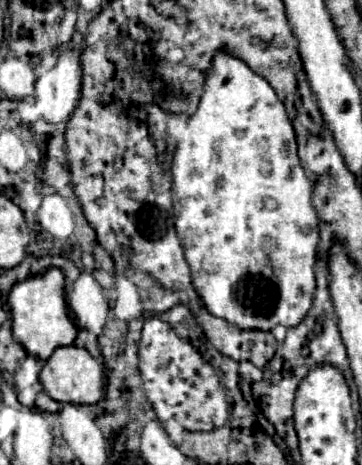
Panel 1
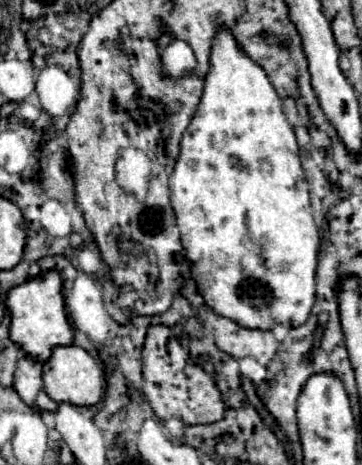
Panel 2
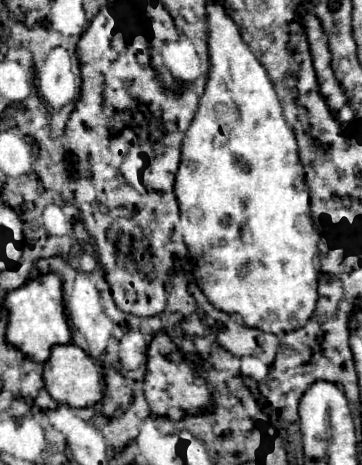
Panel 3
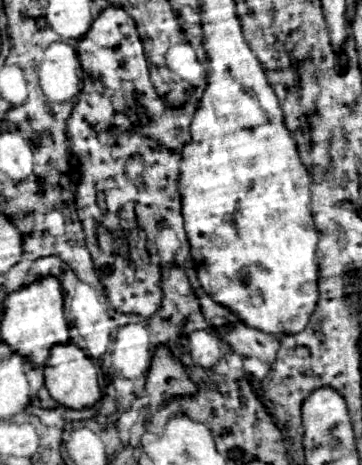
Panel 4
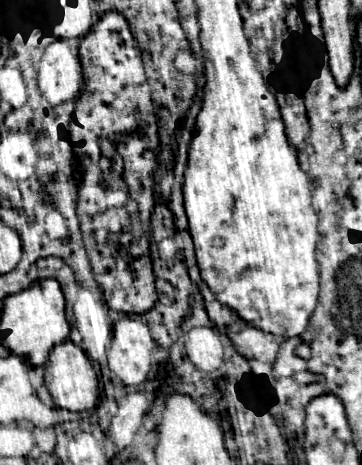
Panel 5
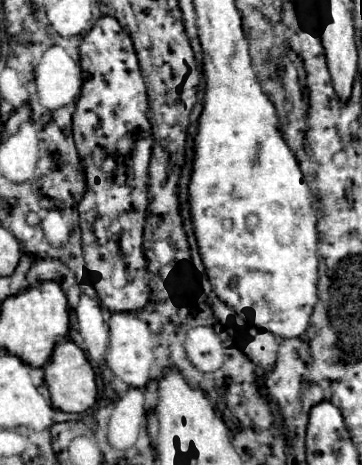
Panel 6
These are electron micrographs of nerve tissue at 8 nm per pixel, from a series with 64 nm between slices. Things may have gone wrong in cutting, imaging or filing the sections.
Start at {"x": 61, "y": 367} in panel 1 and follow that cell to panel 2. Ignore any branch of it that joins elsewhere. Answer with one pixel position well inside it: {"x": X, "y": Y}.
{"x": 71, "y": 376}

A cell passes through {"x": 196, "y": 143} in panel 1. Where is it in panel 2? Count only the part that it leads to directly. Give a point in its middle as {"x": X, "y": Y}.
{"x": 242, "y": 202}

